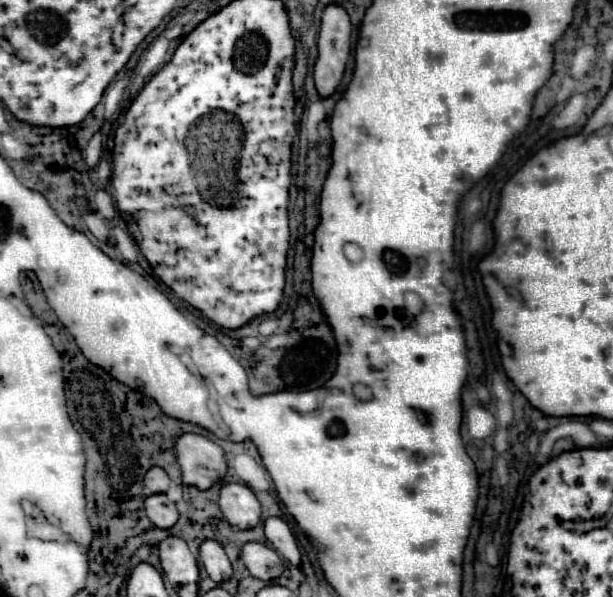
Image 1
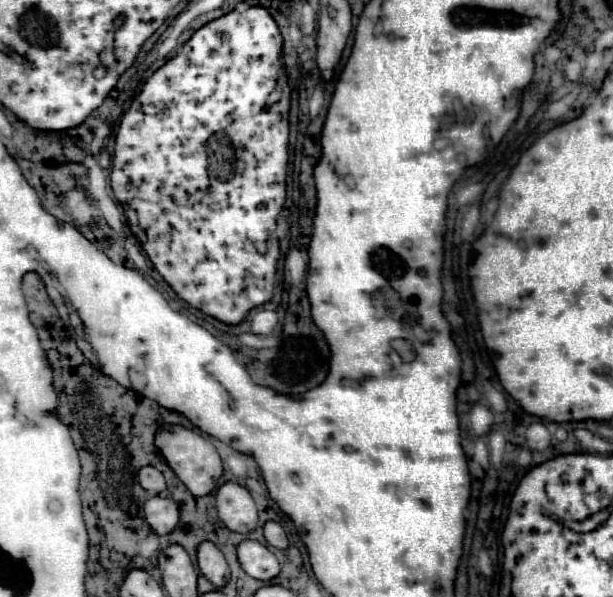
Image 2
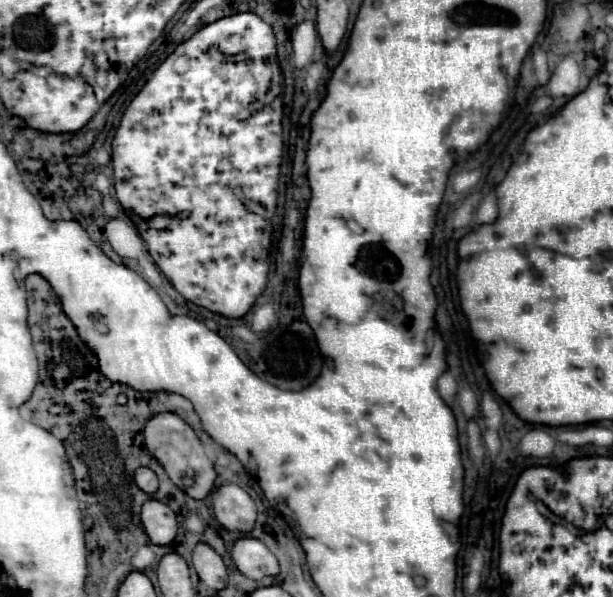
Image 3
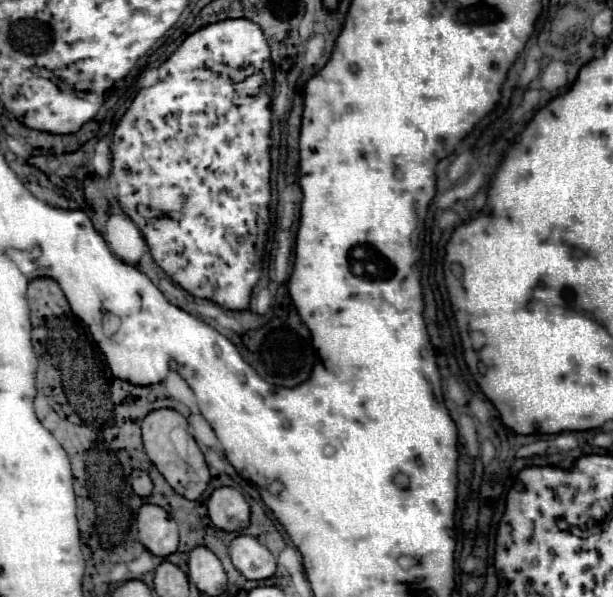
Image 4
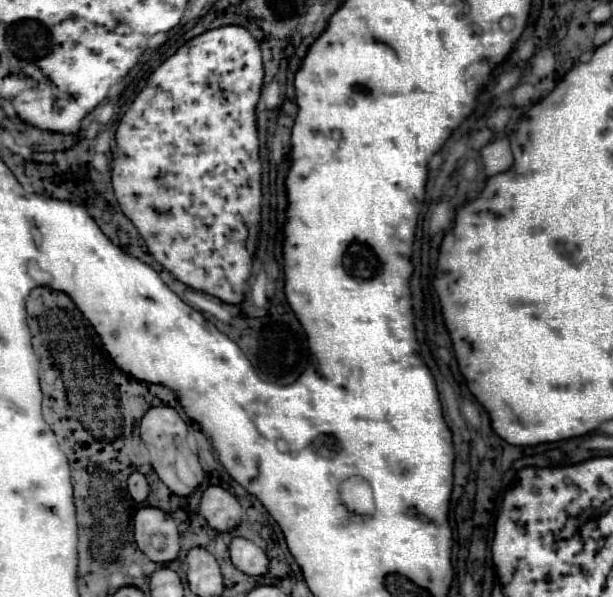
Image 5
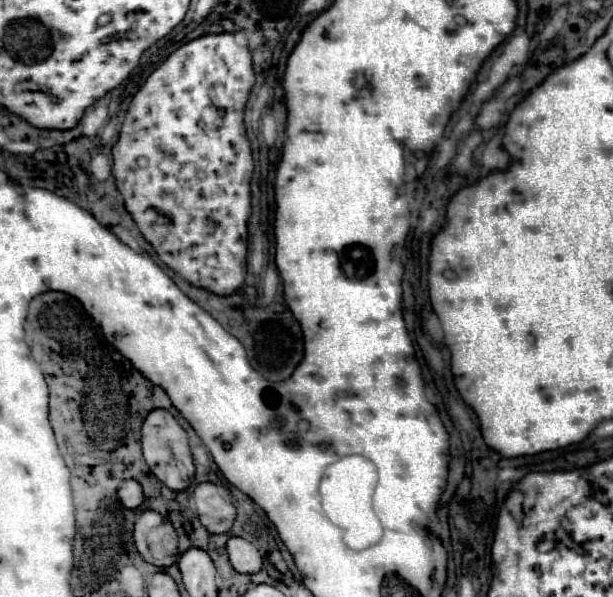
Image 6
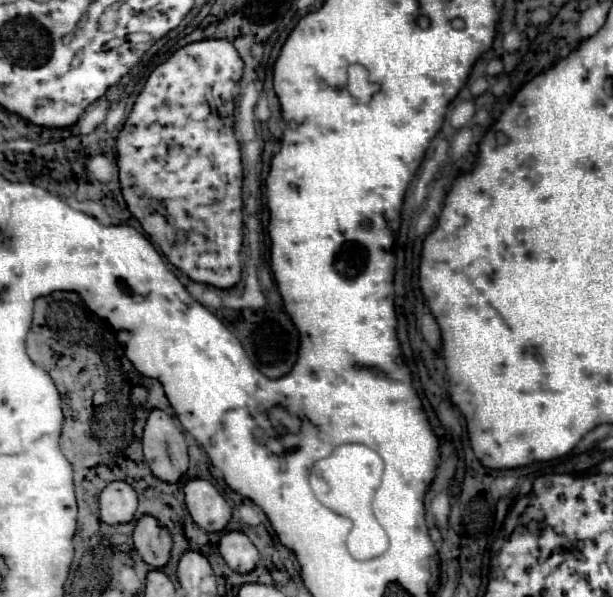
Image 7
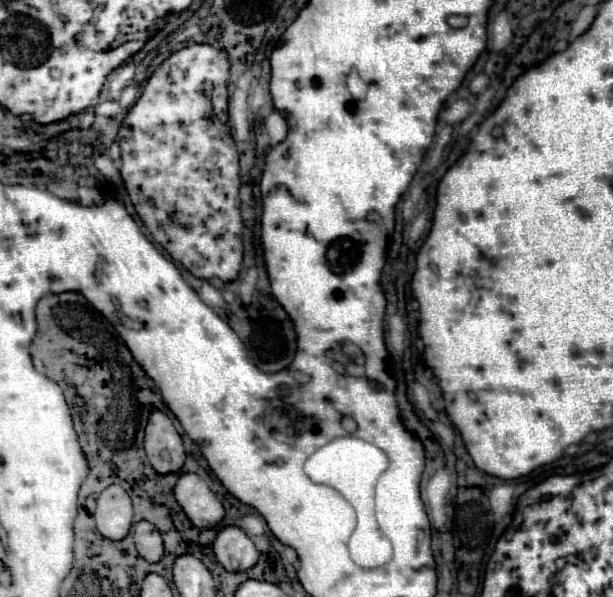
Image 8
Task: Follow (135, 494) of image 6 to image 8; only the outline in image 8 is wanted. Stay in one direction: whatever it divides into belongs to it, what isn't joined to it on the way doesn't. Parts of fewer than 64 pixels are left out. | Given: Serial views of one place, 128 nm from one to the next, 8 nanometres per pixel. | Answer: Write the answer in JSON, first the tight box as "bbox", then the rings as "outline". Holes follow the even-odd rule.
{"bbox":[96,486,132,540],"outline":[[[108,486],[98,496],[96,528],[110,540],[122,540],[132,526],[132,500],[122,486]]]}

